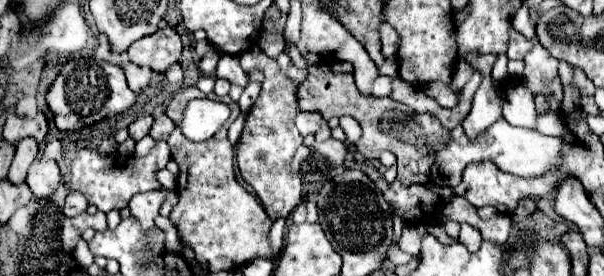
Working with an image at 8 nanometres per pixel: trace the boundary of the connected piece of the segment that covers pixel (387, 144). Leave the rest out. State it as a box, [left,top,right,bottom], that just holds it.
[299,66,449,184]

